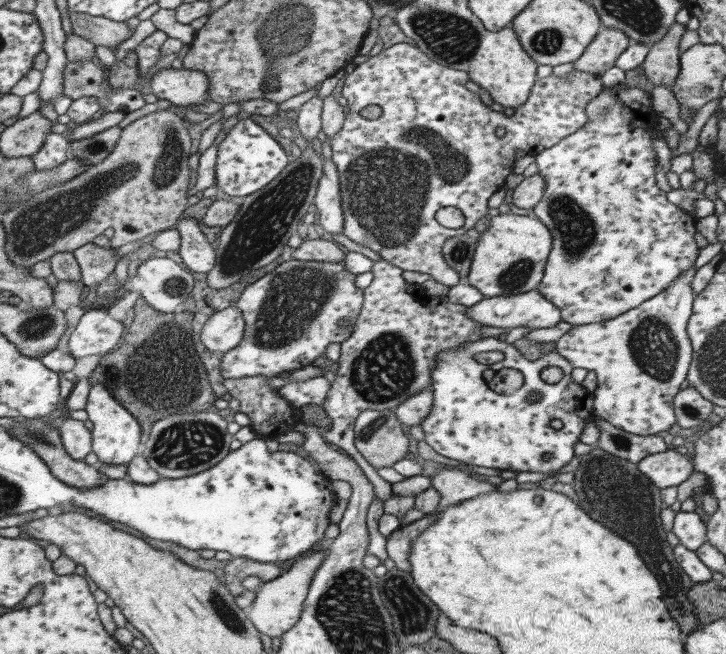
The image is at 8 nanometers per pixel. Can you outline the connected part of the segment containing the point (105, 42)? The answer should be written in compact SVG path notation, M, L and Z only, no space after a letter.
M69 11L67 14L71 29L77 36L88 40L94 46L107 46L113 52L132 34L125 21L114 22L102 17L88 17L81 13L69 13Z

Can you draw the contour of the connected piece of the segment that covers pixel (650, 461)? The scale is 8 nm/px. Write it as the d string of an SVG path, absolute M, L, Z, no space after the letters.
M673 449L645 456L636 465L639 472L659 489L677 487L683 480L687 480L693 471L691 458Z

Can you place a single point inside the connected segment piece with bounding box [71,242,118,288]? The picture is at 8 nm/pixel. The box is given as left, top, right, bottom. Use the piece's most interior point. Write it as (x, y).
(95, 263)

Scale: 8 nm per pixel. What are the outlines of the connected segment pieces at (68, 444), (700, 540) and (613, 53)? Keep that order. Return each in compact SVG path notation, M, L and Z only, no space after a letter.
M66 419L58 426L59 438L65 452L77 461L83 461L91 450L91 434L82 421Z
M695 511L675 513L671 532L678 538L678 544L692 551L706 542L706 526Z
M617 29L601 30L585 47L582 55L572 63L577 72L590 72L602 75L614 66L615 59L631 43L628 36Z

